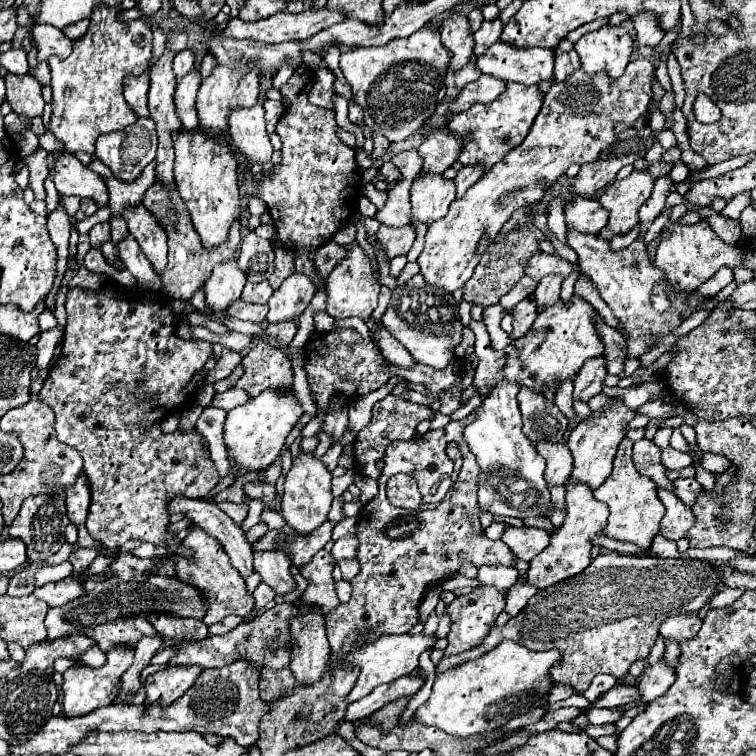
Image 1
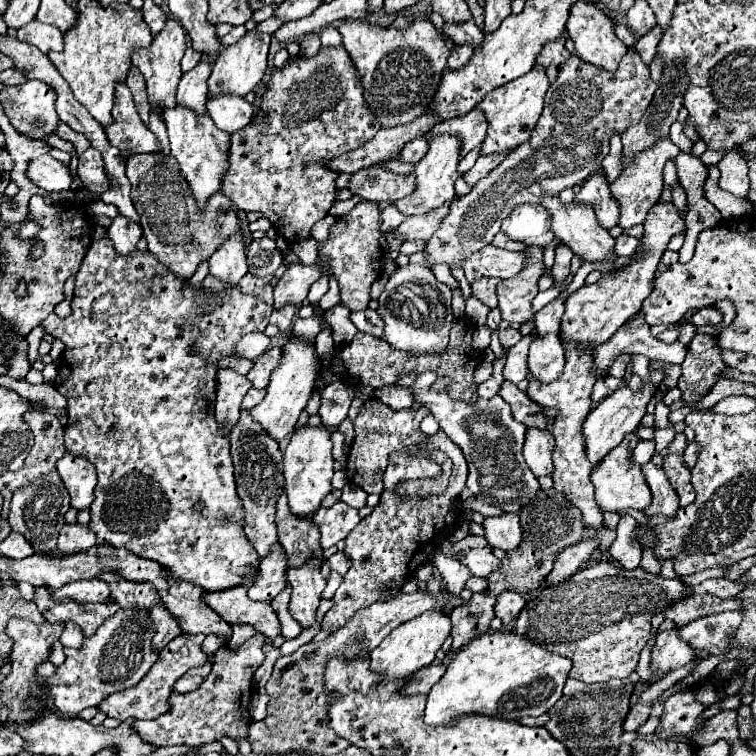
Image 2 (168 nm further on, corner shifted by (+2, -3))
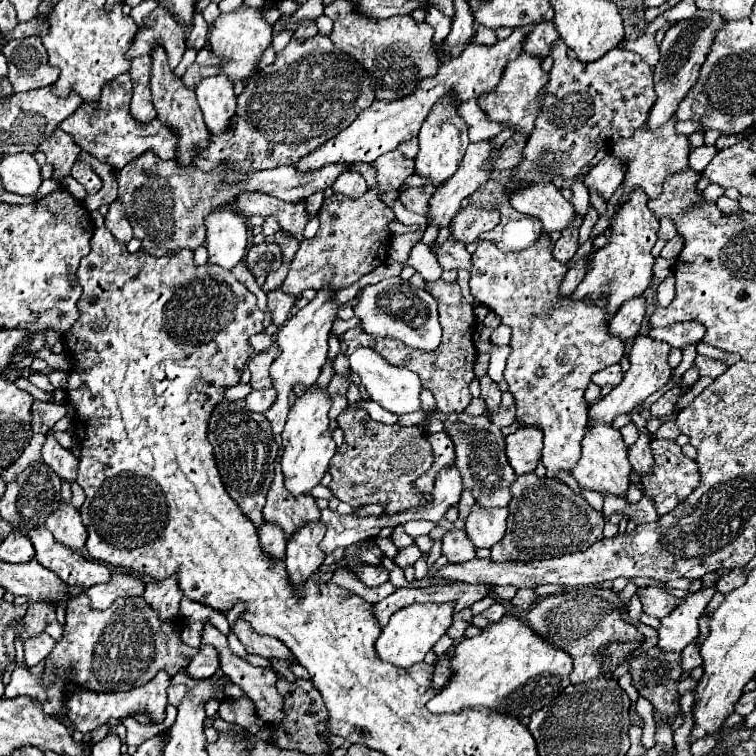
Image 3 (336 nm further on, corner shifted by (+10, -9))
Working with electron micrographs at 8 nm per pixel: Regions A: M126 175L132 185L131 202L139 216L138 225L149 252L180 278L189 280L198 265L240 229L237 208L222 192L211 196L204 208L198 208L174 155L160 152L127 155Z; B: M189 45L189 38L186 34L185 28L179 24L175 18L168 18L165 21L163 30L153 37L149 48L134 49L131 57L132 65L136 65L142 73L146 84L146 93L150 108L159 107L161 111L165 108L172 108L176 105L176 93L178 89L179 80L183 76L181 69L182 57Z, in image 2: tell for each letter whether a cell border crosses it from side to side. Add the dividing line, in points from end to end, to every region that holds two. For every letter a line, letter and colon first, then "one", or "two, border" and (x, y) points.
A: one
B: one

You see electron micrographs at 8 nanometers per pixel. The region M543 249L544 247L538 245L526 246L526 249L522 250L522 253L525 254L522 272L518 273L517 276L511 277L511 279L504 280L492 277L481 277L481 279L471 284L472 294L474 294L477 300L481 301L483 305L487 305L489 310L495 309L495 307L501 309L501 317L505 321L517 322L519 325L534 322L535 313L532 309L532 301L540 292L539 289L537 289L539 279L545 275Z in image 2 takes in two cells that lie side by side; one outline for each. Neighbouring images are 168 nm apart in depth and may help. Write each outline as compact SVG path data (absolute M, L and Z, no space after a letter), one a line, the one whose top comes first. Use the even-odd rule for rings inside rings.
M526 246L524 268L511 279L499 280L496 294L501 317L505 321L517 322L519 325L534 322L532 301L539 294L537 284L545 275L544 247Z
M481 277L481 279L471 284L472 294L483 305L487 305L489 310L498 307L498 297L496 294L497 284L499 284L499 279L492 277Z

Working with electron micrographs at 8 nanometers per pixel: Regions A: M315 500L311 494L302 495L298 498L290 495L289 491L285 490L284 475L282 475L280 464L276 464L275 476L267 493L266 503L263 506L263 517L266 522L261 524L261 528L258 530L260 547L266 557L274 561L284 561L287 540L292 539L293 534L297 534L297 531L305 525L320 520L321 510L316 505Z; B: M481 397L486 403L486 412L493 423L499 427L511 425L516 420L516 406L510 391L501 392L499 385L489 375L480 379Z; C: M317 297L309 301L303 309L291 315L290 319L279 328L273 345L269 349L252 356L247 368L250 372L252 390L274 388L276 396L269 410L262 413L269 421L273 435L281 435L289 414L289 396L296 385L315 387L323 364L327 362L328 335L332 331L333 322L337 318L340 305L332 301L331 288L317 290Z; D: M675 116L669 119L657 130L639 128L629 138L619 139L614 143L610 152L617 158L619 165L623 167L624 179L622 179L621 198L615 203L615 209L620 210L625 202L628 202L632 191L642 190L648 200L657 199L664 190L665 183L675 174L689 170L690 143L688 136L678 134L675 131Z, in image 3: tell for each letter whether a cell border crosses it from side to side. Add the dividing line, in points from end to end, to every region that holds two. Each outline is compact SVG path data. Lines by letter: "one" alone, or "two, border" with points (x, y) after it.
A: two, border (266, 522), (272, 522), (277, 525), (287, 539)
B: two, border (502, 393), (499, 409), (487, 412)
C: two, border (275, 343), (279, 353), (268, 368), (272, 387)
D: one

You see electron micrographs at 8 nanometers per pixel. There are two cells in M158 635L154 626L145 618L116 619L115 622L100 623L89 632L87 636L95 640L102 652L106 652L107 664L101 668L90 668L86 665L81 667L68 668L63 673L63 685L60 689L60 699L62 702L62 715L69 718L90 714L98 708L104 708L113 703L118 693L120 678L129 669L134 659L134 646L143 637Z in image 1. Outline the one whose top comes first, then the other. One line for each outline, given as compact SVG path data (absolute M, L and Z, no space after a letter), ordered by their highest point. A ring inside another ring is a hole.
M145 618L116 619L115 622L100 623L87 636L95 640L102 652L112 647L134 647L143 637L158 635L154 626Z
M112 647L106 655L107 664L101 668L95 669L86 665L75 667L73 665L72 668L68 668L63 673L63 685L60 689L60 699L63 707L62 715L76 718L113 703L113 699L118 693L120 678L133 663L134 647Z

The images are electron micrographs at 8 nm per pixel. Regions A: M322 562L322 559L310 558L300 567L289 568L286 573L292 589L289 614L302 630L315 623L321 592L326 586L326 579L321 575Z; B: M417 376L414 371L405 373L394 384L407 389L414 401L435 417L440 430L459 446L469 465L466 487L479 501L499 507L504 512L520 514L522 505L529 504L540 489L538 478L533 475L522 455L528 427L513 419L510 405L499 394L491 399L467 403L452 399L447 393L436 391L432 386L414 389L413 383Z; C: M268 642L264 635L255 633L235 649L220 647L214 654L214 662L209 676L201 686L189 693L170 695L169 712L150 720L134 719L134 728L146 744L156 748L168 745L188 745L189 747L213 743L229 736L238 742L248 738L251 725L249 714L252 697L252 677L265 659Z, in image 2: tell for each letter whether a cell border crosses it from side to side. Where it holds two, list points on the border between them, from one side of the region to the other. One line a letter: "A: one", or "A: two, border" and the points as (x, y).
A: one
B: one
C: one

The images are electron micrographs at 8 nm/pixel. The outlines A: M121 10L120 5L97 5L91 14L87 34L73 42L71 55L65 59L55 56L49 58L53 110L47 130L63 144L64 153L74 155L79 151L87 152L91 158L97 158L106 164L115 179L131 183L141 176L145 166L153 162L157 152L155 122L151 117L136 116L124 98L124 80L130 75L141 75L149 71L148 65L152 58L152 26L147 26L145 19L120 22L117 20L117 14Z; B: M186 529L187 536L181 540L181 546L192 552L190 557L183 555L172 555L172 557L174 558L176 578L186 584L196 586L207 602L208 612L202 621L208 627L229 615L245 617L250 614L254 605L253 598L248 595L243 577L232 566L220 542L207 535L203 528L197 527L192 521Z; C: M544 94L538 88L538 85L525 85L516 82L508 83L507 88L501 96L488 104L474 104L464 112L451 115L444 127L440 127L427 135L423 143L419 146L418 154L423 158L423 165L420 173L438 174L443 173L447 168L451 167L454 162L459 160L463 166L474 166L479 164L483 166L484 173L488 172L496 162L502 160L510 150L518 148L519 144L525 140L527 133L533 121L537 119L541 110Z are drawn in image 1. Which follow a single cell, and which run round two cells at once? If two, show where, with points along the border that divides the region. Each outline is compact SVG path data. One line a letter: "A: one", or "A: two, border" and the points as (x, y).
A: two, border (138, 117), (124, 129), (105, 133), (101, 136), (94, 143), (96, 157)
B: one
C: two, border (444, 126), (449, 133), (453, 134), (461, 142), (458, 159)

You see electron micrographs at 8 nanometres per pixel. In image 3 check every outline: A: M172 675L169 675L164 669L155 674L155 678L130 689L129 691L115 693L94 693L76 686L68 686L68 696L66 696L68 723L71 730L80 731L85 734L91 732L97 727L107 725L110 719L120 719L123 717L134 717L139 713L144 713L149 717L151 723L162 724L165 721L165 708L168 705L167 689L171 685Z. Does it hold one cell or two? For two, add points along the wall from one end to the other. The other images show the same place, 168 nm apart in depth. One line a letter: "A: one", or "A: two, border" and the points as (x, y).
A: one

